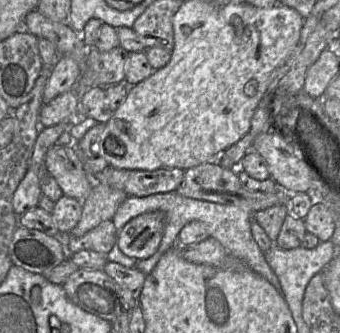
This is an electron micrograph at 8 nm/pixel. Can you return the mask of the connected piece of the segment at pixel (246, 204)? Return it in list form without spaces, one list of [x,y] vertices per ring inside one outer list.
[[[203,163],[185,170],[183,180],[175,192],[188,198],[236,205],[252,214],[280,204],[287,204],[289,212],[289,193],[277,188],[277,183],[276,190],[270,193],[250,191],[240,182],[236,169],[223,168],[218,163]]]

